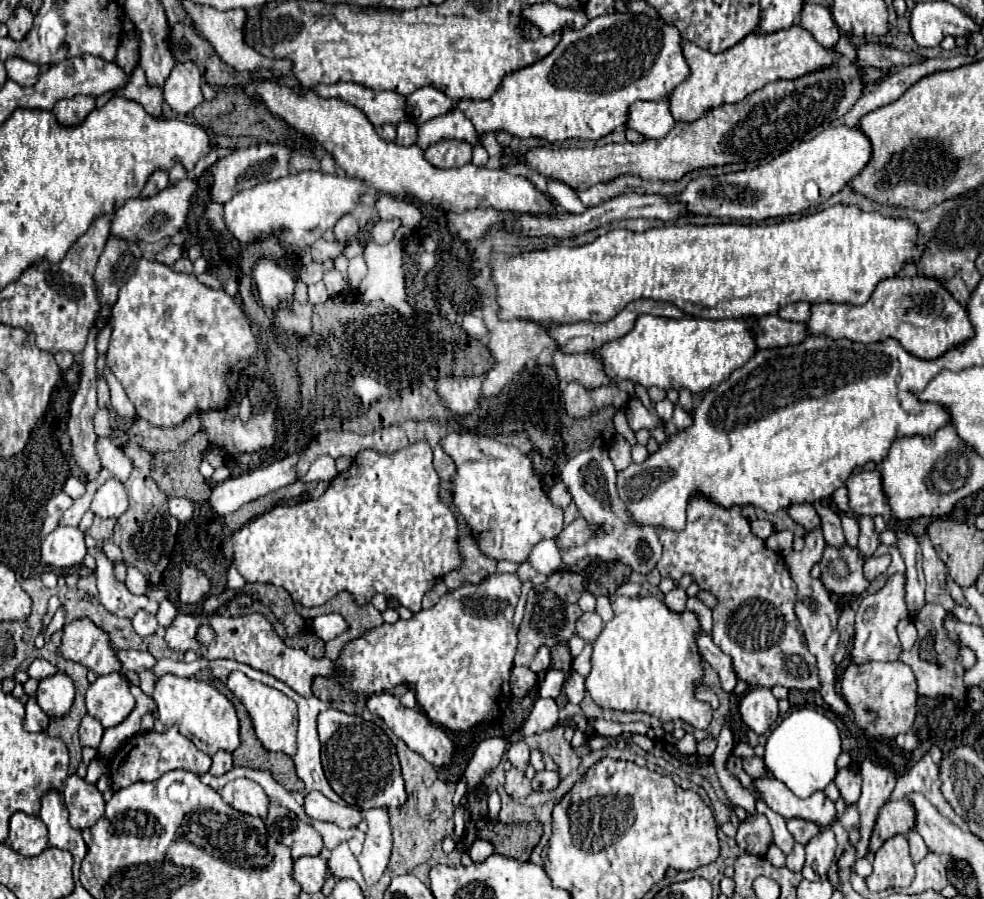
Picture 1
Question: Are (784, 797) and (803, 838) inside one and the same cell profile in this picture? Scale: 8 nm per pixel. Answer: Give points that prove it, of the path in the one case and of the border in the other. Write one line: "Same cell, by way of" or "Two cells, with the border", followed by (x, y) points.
Two cells, with the border (787, 821), (791, 820), (792, 818), (803, 818), (804, 820), (815, 822), (818, 826), (821, 826), (821, 828)

